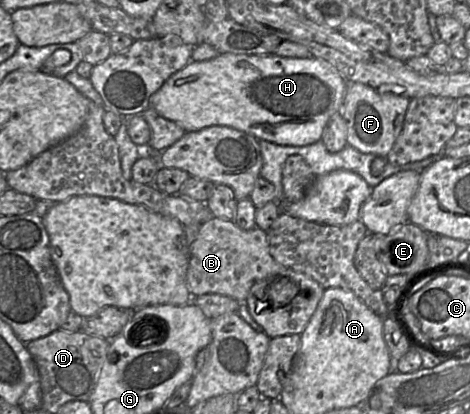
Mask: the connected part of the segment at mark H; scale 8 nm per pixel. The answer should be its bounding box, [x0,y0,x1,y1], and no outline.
[152,53,347,145]

